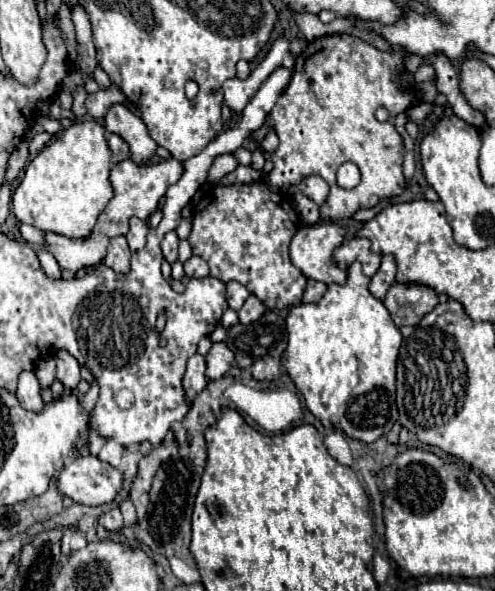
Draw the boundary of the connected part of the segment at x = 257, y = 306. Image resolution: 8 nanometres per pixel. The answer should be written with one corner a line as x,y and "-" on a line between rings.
252,294
246,302
244,302
244,306
238,310
238,320
240,320
240,324
250,324
250,322
256,322
262,314
264,314
264,304

